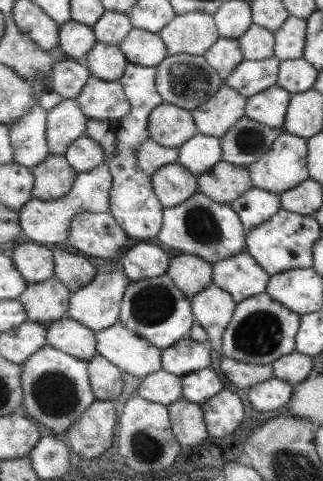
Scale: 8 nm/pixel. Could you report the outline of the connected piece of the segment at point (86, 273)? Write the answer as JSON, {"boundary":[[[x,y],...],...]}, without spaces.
{"boundary":[[[56,250],[54,252],[55,276],[70,289],[72,293],[89,285],[99,275],[100,270],[89,262],[91,258]]]}

